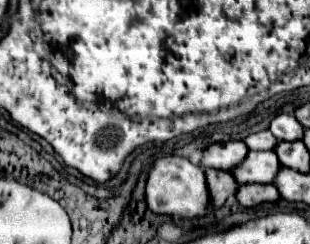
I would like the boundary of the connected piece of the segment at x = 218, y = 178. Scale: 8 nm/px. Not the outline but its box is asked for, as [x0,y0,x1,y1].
[206,169,238,207]

